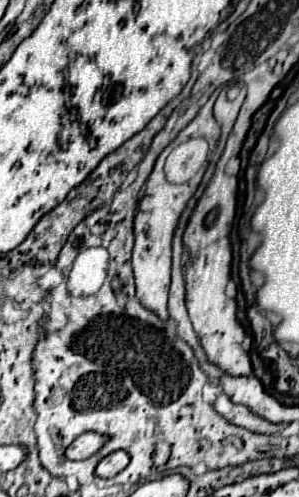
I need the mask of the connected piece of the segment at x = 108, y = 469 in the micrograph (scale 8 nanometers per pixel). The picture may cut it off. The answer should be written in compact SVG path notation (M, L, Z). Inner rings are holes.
M114 451L114 453L106 455L106 457L98 463L98 467L94 469L94 473L96 473L98 477L114 477L116 473L120 473L120 471L128 465L128 461L130 461L128 453L124 453L124 451Z

